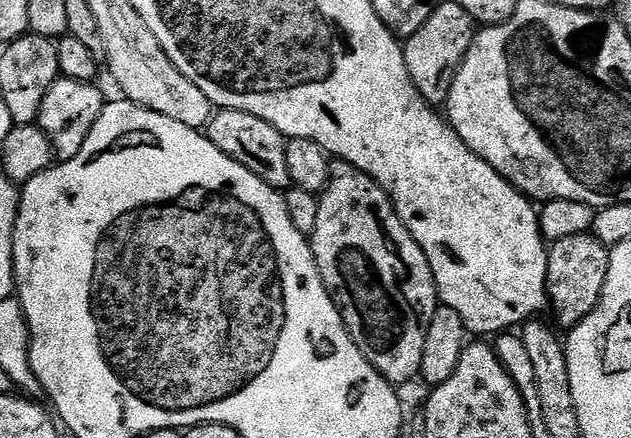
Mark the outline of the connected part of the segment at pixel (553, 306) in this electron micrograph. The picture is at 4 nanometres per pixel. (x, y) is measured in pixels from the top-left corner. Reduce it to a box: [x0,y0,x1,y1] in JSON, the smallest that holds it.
[547,233,610,329]

